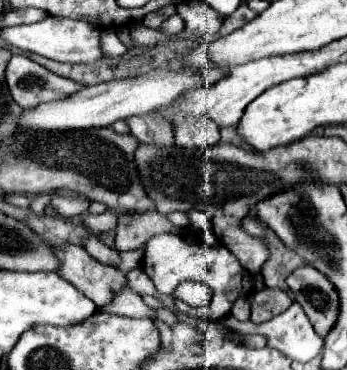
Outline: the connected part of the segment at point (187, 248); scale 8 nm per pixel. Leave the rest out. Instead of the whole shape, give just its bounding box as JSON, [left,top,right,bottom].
[142,230,250,320]

